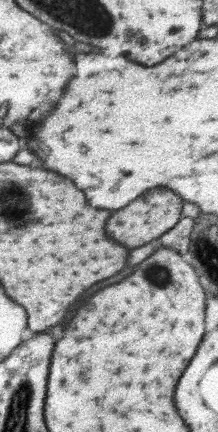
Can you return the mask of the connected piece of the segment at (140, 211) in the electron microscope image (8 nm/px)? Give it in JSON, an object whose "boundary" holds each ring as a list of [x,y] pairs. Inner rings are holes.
{"boundary":[[[169,188],[147,190],[140,198],[136,198],[128,208],[114,212],[106,222],[106,232],[126,248],[138,248],[148,242],[155,242],[159,236],[168,232],[181,218],[183,198]]]}

